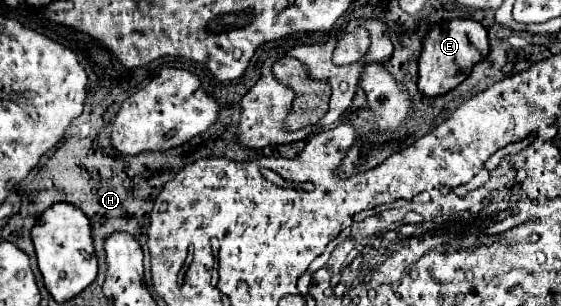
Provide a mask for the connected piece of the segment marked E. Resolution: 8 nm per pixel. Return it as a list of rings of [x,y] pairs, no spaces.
[[[453,19],[443,25],[435,25],[423,41],[423,53],[419,57],[419,91],[425,97],[439,97],[455,89],[471,69],[483,61],[489,53],[487,31],[481,23],[471,19]]]

